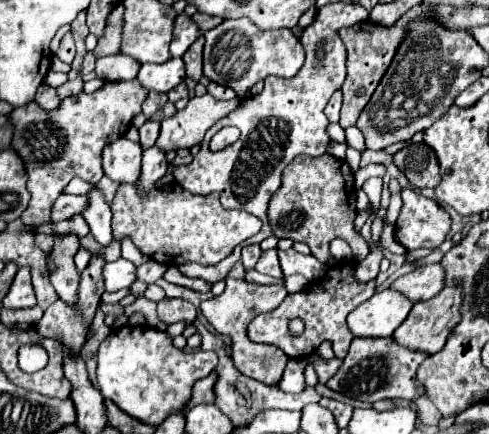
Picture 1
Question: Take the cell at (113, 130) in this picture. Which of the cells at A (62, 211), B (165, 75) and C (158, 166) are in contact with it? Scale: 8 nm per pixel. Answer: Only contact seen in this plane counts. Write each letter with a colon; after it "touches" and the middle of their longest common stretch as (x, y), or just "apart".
A: touches (51, 207)
B: touches (142, 84)
C: apart

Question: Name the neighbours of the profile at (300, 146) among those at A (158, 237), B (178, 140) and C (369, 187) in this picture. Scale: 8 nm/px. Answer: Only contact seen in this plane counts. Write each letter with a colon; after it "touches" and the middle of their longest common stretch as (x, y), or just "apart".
A: touches (223, 206)
B: touches (219, 120)
C: apart

